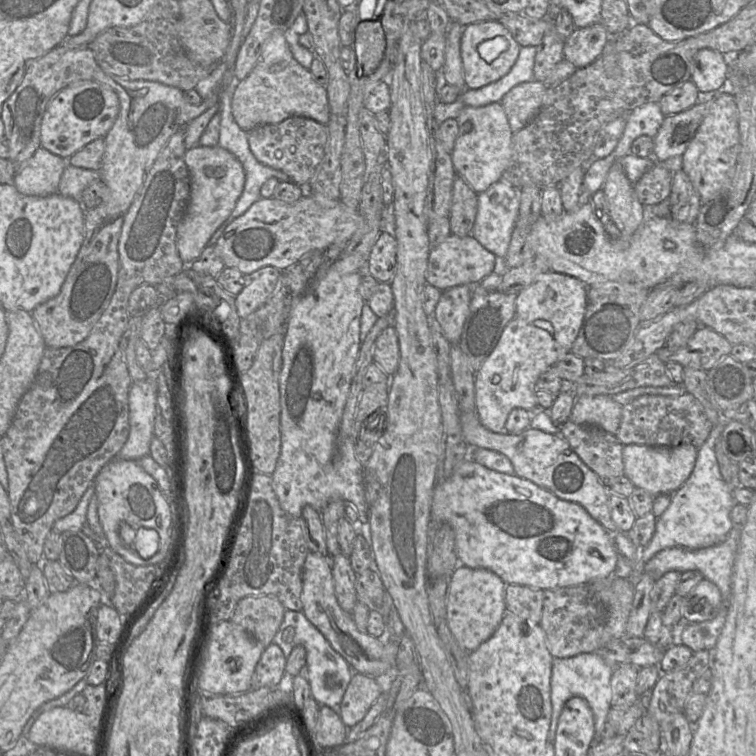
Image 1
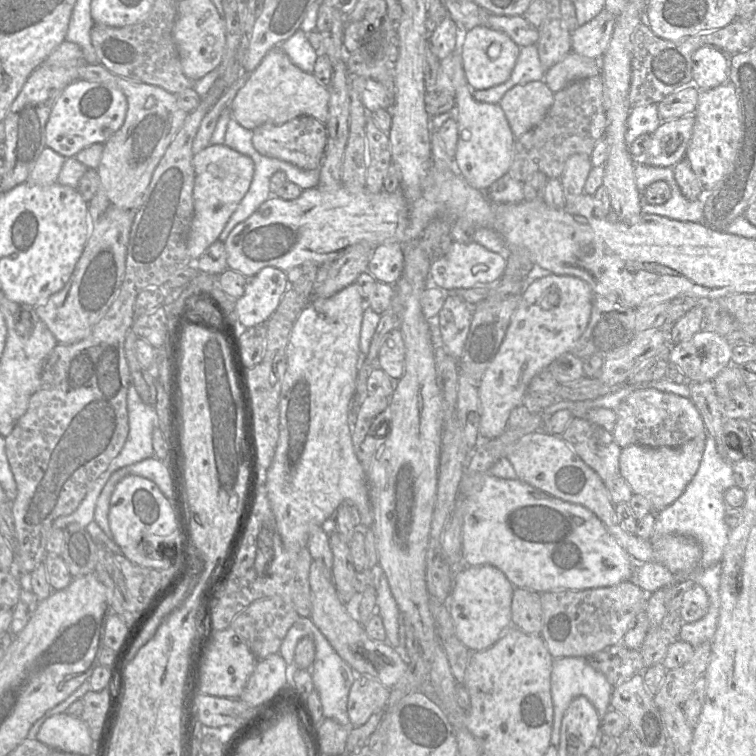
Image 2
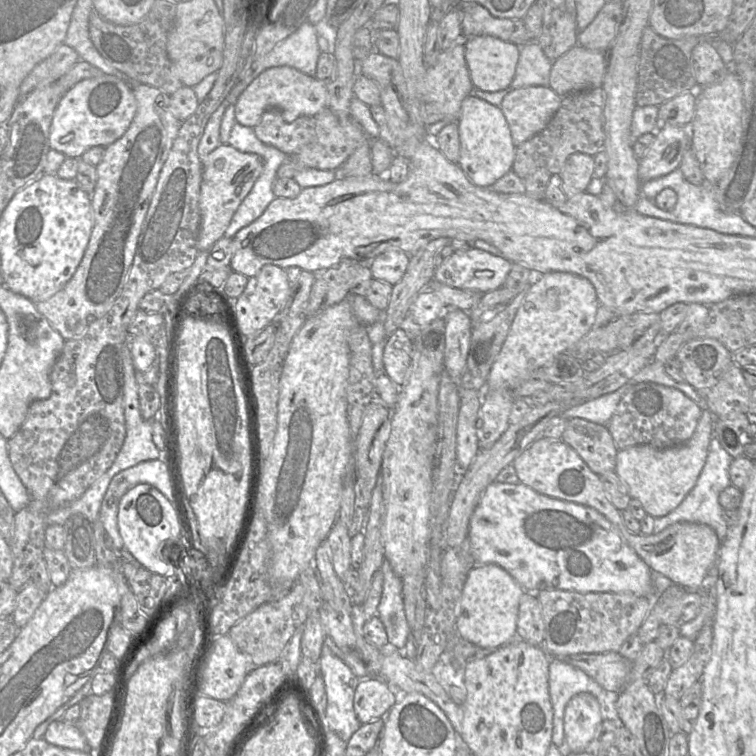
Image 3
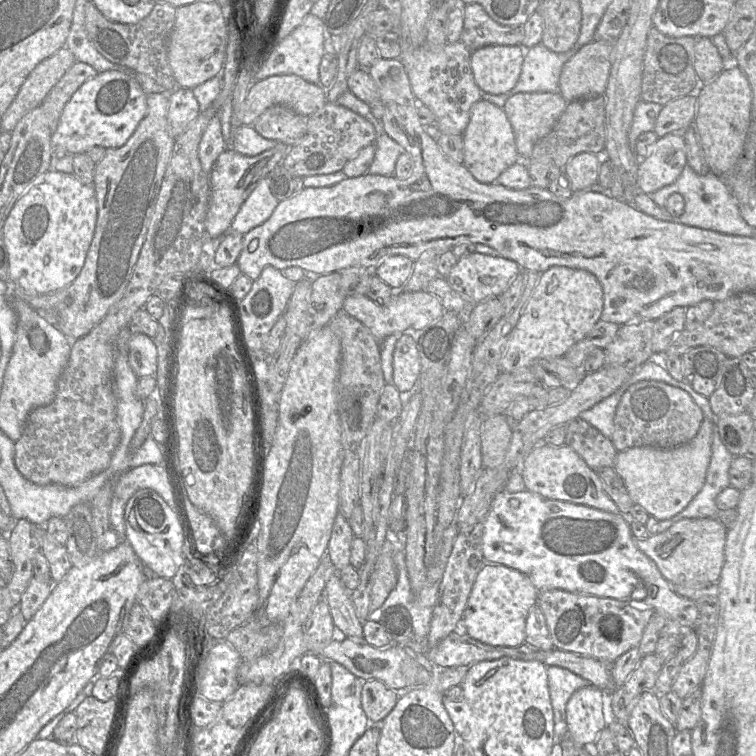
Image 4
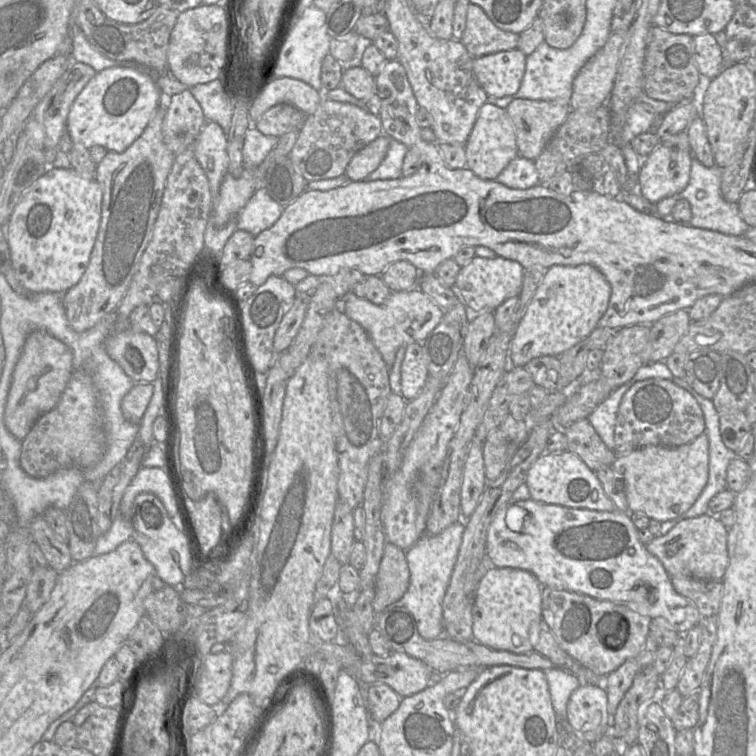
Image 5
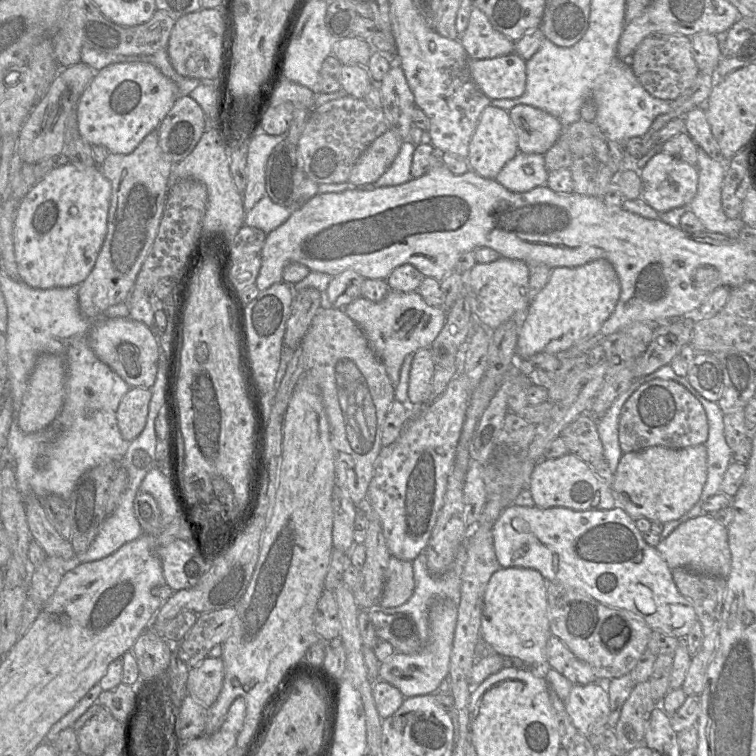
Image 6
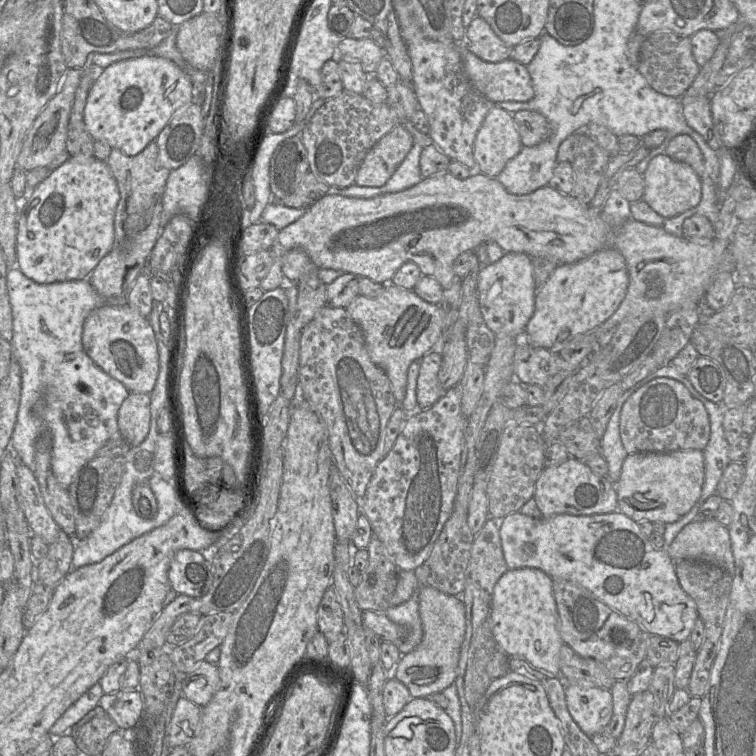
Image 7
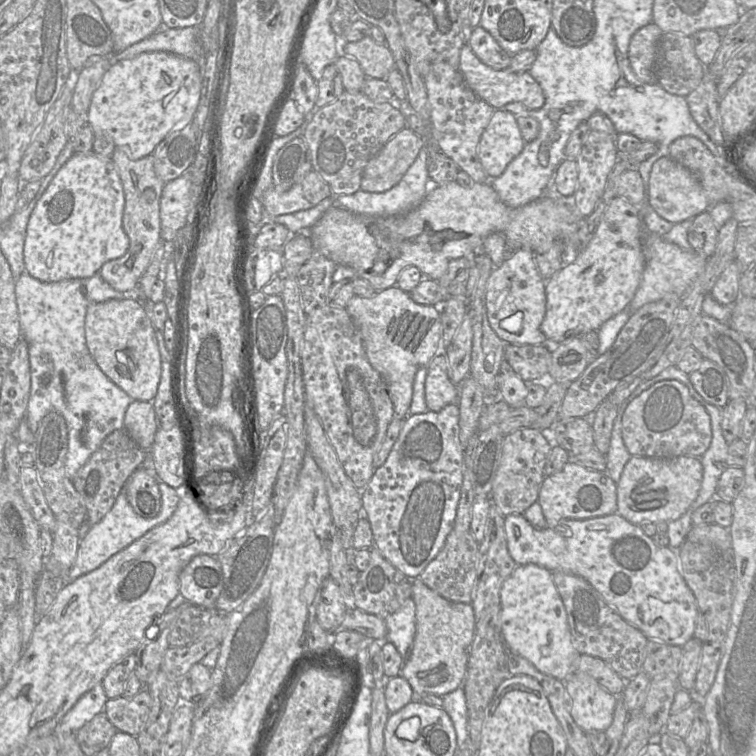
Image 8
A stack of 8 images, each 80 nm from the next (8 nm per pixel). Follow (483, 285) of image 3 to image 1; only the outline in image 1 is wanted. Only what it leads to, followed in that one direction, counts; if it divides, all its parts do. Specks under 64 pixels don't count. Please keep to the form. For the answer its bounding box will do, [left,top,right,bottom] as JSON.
[425,234,496,291]

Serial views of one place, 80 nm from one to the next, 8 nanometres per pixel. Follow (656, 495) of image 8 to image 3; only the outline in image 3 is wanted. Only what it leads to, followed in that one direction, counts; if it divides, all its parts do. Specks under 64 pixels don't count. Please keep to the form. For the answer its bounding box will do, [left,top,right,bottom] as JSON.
[615,410,715,517]

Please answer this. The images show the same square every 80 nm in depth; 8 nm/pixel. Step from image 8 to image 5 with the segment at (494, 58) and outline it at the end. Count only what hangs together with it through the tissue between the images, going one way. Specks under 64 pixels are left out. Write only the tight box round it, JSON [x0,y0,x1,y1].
[461,3,519,58]

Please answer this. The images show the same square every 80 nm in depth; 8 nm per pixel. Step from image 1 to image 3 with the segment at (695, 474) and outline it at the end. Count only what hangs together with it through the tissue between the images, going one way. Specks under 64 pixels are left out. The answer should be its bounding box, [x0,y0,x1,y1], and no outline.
[653,436,733,542]

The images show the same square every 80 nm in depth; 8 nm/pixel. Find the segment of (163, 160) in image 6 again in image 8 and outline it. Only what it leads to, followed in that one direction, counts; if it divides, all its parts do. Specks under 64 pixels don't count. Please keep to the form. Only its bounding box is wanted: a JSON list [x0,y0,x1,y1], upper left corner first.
[98,147,166,292]

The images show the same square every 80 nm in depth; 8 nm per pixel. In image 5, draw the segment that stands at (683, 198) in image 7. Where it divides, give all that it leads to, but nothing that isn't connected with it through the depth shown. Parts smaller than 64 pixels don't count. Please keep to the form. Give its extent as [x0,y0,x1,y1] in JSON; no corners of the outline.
[637,143,691,204]

